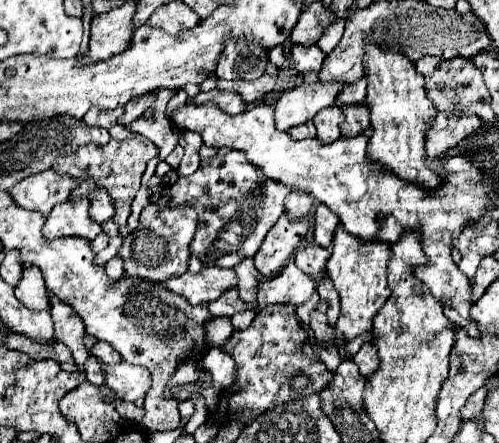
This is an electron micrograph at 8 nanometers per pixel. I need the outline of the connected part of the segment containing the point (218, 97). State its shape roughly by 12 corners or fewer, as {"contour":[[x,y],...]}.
{"contour":[[210,90],[192,104],[214,102],[226,114],[242,114],[248,104],[232,90]]}

